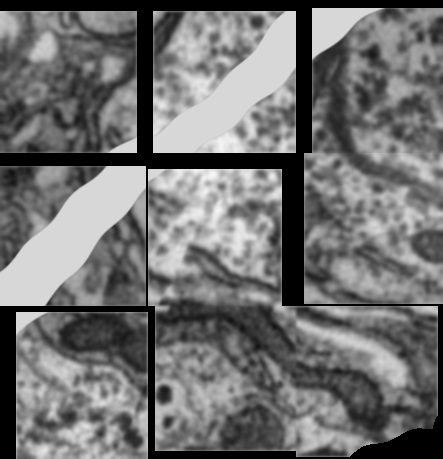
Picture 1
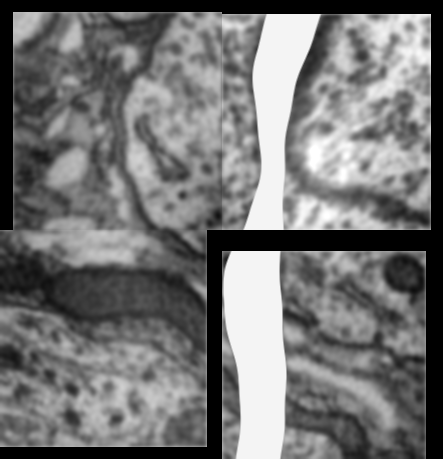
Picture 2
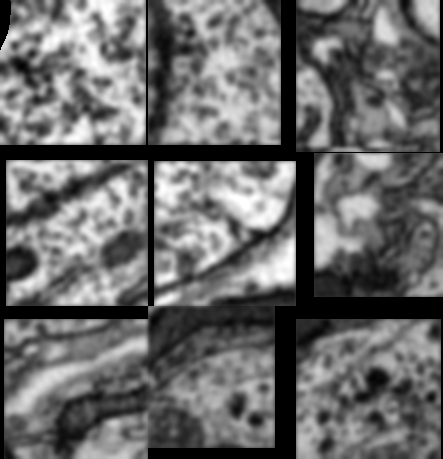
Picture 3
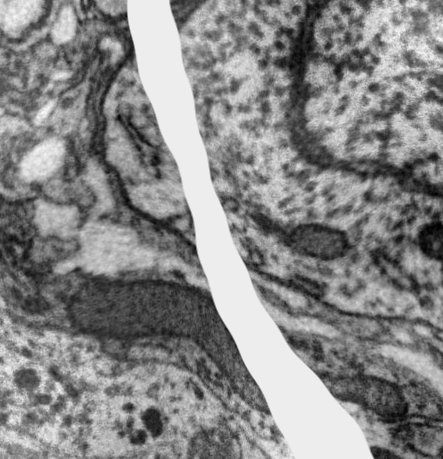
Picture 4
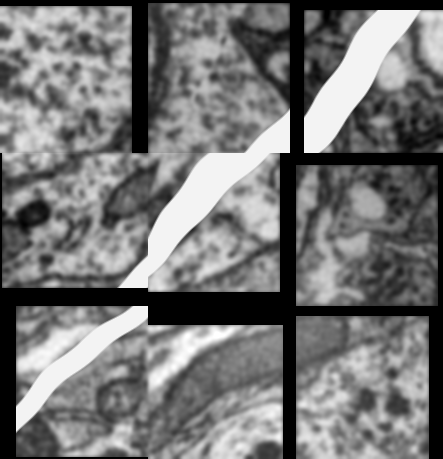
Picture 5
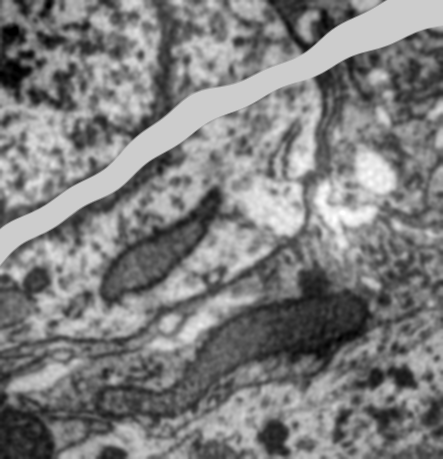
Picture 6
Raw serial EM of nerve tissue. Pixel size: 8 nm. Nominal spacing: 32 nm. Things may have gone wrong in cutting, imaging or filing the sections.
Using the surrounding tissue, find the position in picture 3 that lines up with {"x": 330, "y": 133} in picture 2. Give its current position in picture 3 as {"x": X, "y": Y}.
{"x": 134, "y": 104}

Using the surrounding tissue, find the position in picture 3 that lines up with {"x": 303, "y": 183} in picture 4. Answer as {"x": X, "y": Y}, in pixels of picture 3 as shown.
{"x": 137, "y": 185}

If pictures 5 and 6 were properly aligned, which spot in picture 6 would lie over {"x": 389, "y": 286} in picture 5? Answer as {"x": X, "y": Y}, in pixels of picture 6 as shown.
{"x": 401, "y": 273}

